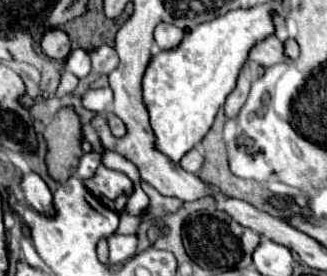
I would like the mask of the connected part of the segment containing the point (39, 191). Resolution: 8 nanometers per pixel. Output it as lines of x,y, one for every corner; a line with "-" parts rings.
24,172
20,178
20,188
30,206
34,206
42,214
52,214
52,194
36,172

